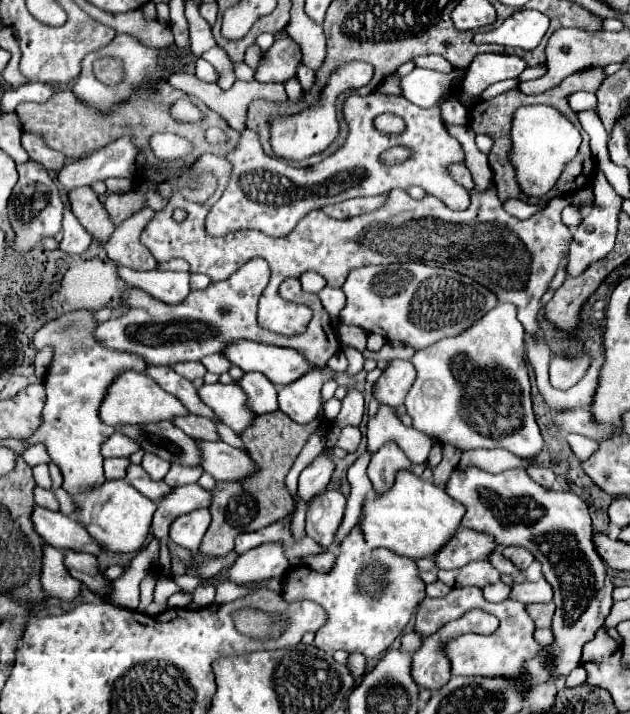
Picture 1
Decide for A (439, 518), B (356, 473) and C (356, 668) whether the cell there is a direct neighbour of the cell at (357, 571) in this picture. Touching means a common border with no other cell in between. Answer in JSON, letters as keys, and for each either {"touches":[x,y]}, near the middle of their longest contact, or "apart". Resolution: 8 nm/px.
{"A":{"touches":[382,547]},"B":{"touches":[346,535]},"C":{"touches":[359,653]}}

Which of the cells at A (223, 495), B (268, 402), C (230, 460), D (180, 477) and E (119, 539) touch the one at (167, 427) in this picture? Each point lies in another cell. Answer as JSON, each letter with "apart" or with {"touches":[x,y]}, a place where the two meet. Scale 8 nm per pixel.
{"A":"apart","B":"apart","C":{"touches":[199,451]},"D":{"touches":[185,464]},"E":"apart"}

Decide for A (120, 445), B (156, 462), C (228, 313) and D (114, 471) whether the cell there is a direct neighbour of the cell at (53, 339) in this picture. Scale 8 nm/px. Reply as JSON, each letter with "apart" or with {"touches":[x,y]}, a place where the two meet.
{"A":{"touches":[103,442]},"B":"apart","C":{"touches":[114,349]},"D":{"touches":[103,469]}}

